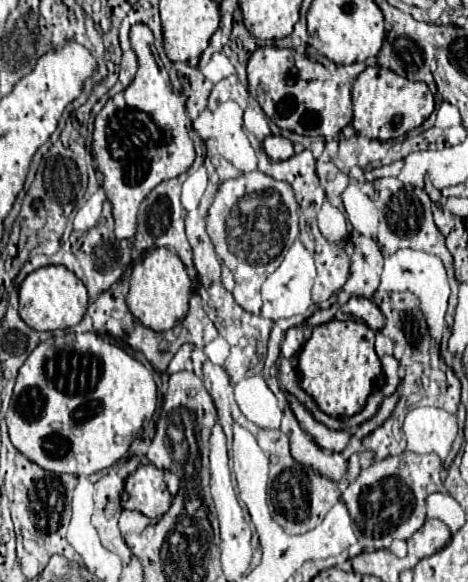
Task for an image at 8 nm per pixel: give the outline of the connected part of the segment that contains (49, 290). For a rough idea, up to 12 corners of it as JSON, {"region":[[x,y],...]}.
{"region":[[65,266],[33,270],[19,316],[39,332],[81,322],[87,288]]}

